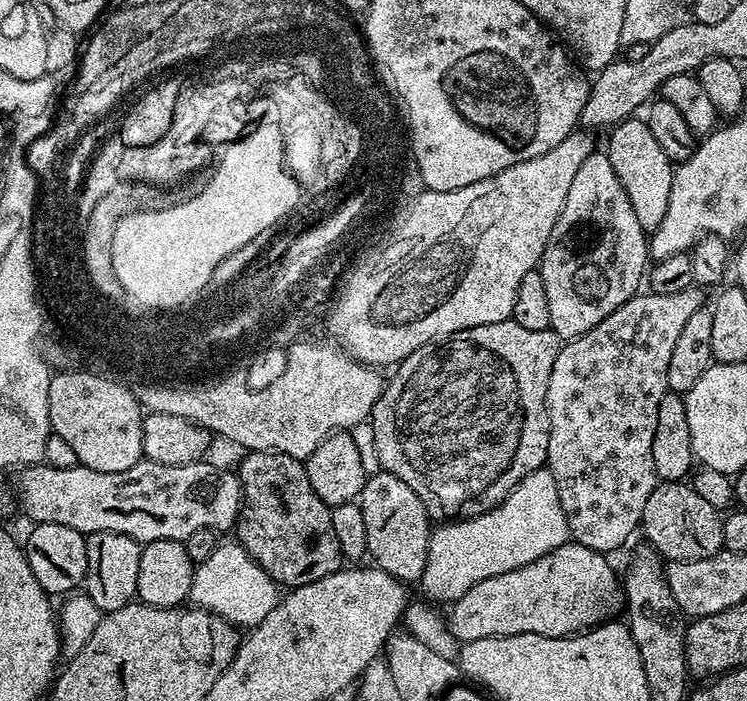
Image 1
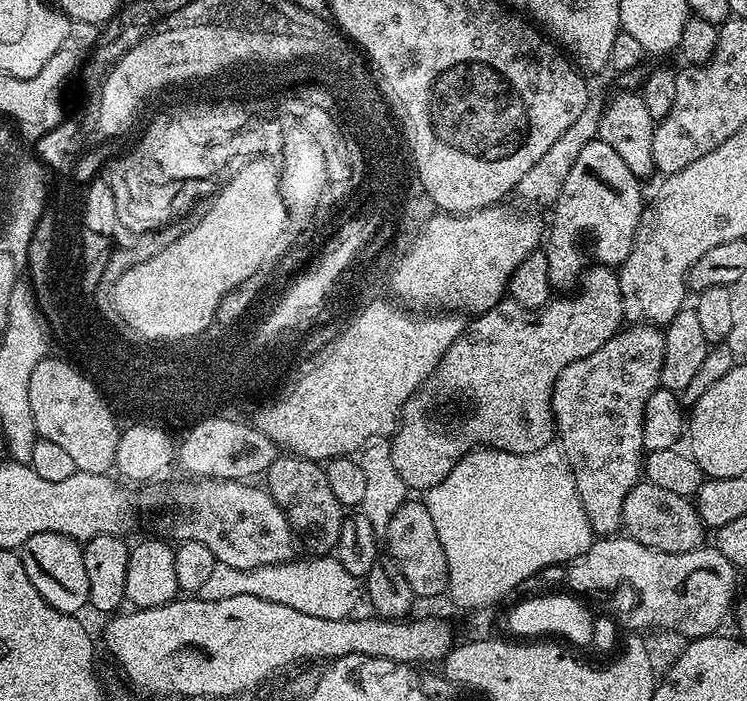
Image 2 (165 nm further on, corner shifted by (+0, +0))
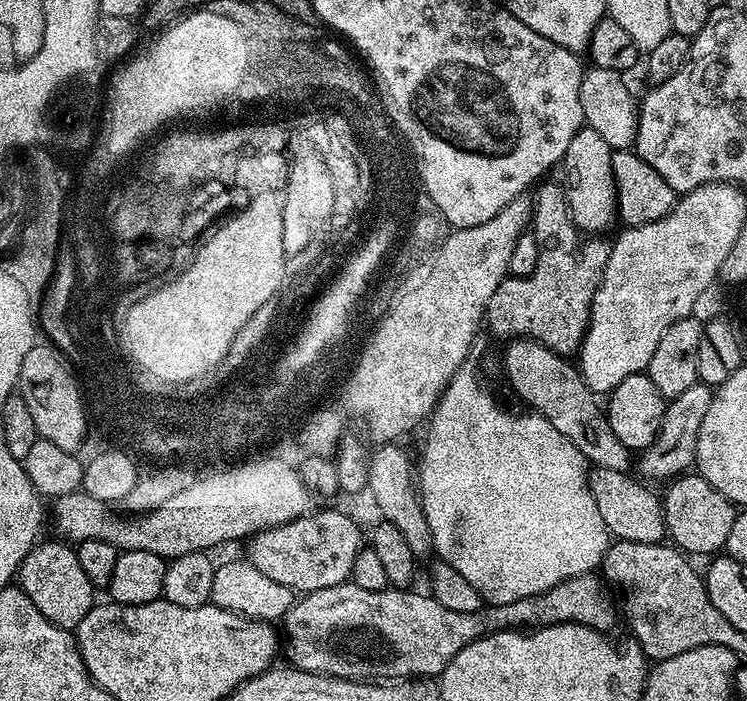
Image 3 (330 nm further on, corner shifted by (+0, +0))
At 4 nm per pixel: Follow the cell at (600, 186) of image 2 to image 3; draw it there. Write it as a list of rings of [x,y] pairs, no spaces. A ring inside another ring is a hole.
[[[581,126],[574,138],[570,138],[570,146],[566,146],[566,154],[562,161],[564,196],[568,200],[568,213],[572,215],[572,221],[585,234],[607,233],[607,228],[612,223],[617,223],[613,151],[614,149],[598,135],[598,130],[587,126]]]

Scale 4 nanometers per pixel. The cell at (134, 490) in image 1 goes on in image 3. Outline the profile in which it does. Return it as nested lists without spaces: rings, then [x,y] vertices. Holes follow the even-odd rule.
[[[318,512],[257,532],[247,541],[252,555],[250,563],[262,570],[266,578],[282,582],[282,586],[296,594],[345,583],[354,570],[354,558],[358,558],[361,548],[365,547],[365,533],[363,536],[355,518],[344,512]]]

